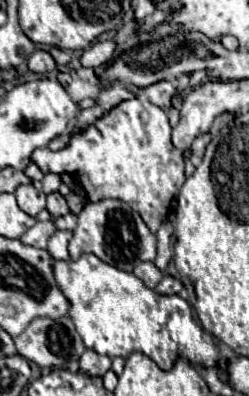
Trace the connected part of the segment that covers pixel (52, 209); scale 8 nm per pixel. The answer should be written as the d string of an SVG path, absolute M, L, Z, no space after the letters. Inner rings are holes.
M51 192L51 194L47 194L47 210L53 218L59 218L69 212L69 206L59 192Z

